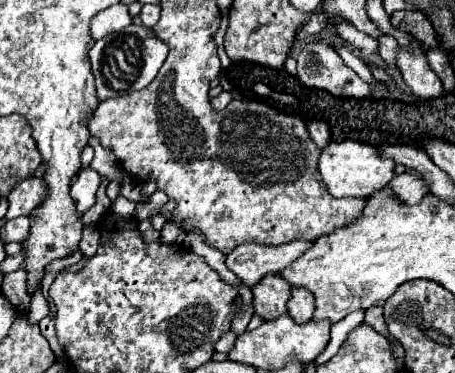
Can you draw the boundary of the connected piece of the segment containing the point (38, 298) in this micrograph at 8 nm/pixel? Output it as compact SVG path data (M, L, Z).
M38 285L38 289L34 293L28 293L30 295L30 313L28 313L28 321L30 323L38 323L42 321L48 313L50 313L50 307L42 295L42 285Z

